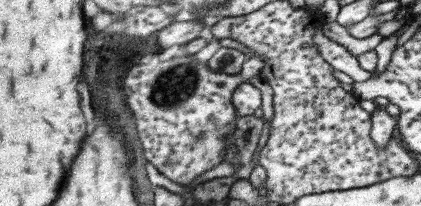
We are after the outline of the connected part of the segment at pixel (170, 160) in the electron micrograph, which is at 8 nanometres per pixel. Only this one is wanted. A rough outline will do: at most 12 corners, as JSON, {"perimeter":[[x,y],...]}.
{"perimeter":[[193,55],[131,67],[123,93],[146,161],[182,186],[219,165],[231,95],[258,76]]}

